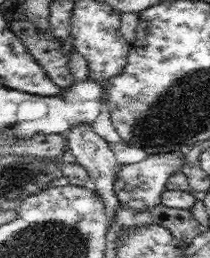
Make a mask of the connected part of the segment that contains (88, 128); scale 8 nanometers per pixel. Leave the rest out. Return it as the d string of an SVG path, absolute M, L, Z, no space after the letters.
M78 124L70 129L66 145L68 157L87 170L91 187L102 197L106 215L113 220L120 206L114 191L119 169L114 151L94 132L91 124Z

